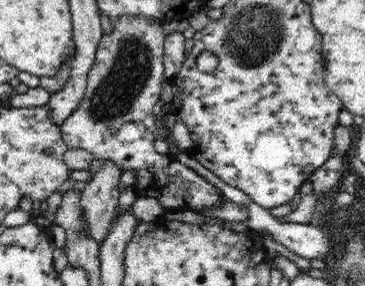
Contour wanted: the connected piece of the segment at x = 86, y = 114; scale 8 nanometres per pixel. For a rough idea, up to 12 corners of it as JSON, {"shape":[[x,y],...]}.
{"shape":[[162,21],[103,36],[69,148],[137,175],[138,197],[198,212],[224,195],[154,151]]}

